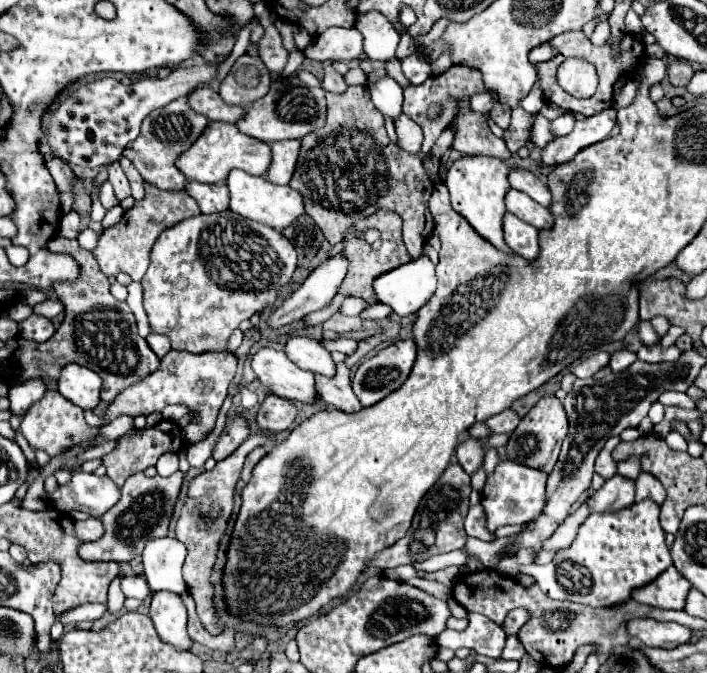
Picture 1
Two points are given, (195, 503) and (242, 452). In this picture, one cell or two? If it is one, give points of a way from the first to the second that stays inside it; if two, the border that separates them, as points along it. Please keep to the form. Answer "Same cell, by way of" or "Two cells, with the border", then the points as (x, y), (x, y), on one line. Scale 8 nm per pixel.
Same cell, by way of (218, 483)

